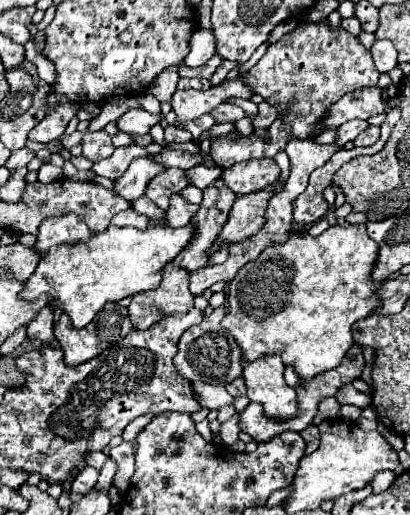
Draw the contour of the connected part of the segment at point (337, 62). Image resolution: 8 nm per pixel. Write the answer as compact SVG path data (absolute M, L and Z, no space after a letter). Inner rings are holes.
M327 20L321 22L303 22L281 40L269 46L265 56L243 76L247 86L251 86L257 94L261 94L269 104L275 104L279 114L279 122L269 128L271 142L265 142L259 136L237 136L237 132L219 136L211 144L211 158L217 166L229 168L237 162L253 160L253 158L273 158L277 152L285 148L293 132L297 138L311 138L311 126L323 118L323 110L333 106L341 96L355 92L359 88L375 86L379 80L379 72L375 70L371 52L357 42L355 36L347 34L341 28L331 28Z

